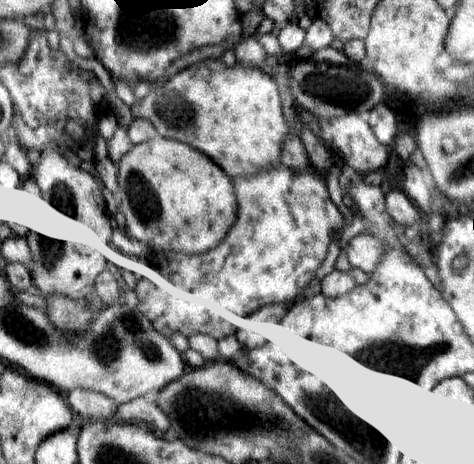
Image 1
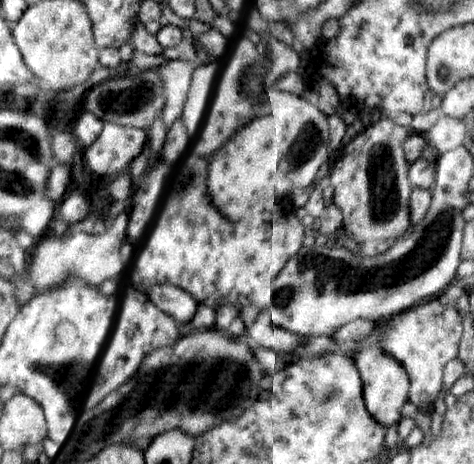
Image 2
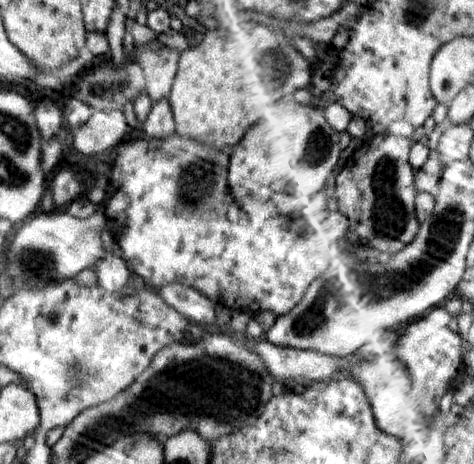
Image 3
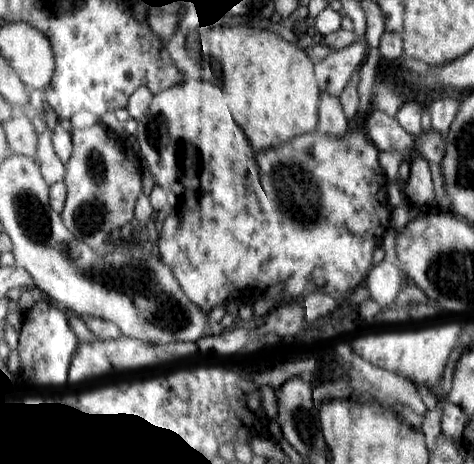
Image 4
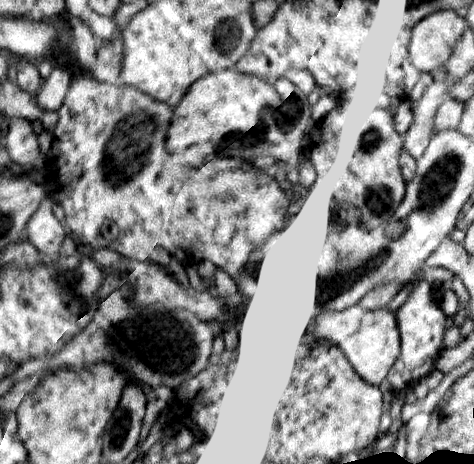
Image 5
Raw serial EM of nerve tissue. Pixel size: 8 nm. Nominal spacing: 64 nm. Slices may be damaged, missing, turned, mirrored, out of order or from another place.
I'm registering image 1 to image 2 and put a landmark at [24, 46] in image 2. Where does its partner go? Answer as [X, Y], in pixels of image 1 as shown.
[438, 29]

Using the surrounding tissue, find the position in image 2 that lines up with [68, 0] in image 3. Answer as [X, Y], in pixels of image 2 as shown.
[79, 12]

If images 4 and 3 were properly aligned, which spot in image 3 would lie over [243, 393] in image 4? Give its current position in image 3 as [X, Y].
[234, 449]

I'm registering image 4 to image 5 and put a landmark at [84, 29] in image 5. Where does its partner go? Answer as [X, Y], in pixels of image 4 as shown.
[356, 69]

